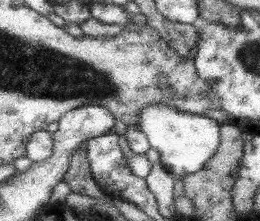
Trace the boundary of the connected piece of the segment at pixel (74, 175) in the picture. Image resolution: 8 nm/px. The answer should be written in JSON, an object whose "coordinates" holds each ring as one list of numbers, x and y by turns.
{"coordinates":[[85,146,80,147,72,158,70,169,66,173,64,182,78,193,94,197,98,201,113,201,110,195,98,185,98,181,93,177,91,162]]}

